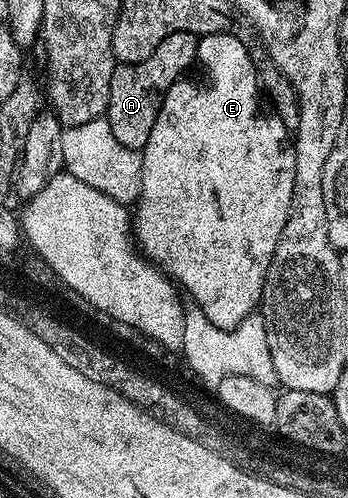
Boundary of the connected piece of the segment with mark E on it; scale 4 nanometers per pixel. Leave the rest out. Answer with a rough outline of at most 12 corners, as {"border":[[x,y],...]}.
{"border":[[199,40],[133,238],[219,329],[263,301],[295,148],[247,43]]}

